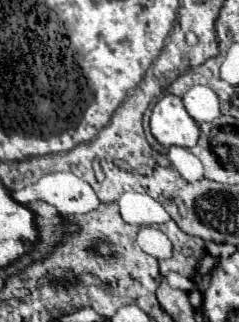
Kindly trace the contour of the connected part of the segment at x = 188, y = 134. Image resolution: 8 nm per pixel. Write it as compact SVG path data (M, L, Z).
M168 93L152 109L150 131L164 147L194 147L200 135L198 123L188 115L180 97Z

